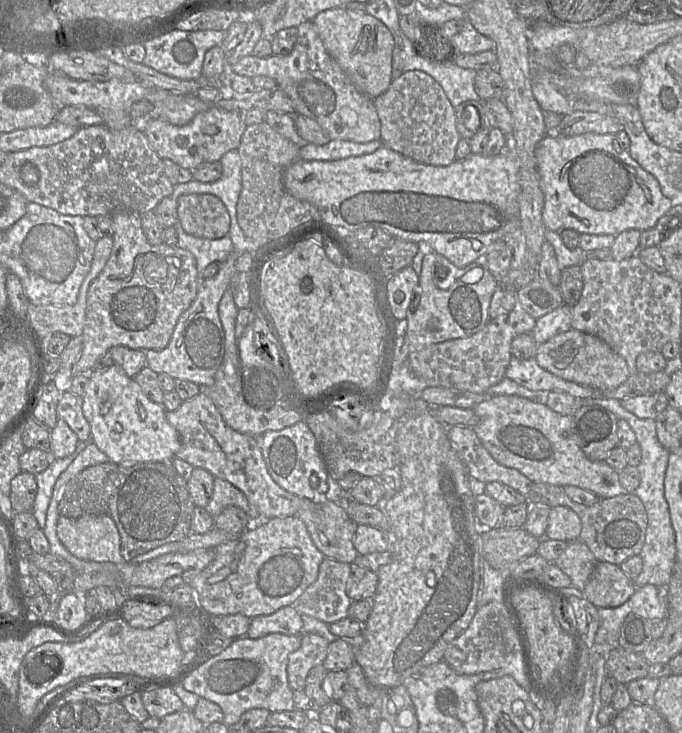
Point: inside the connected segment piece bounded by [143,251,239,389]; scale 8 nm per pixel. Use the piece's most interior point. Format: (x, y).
(196, 349)

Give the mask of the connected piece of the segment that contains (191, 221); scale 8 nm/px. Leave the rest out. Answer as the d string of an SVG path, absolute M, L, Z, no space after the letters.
M186 194L177 199L178 222L192 236L218 239L229 234L231 219L223 201L212 194Z

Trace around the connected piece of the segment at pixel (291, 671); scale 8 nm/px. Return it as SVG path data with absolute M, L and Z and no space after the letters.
M302 633L300 641L300 647L288 656L288 683L293 691L304 690L310 669L323 664L330 645L328 640L314 633Z

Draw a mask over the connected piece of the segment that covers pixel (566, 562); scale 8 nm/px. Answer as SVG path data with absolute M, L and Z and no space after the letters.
M580 540L569 542L553 562L572 581L572 586L583 591L597 560L587 545Z

